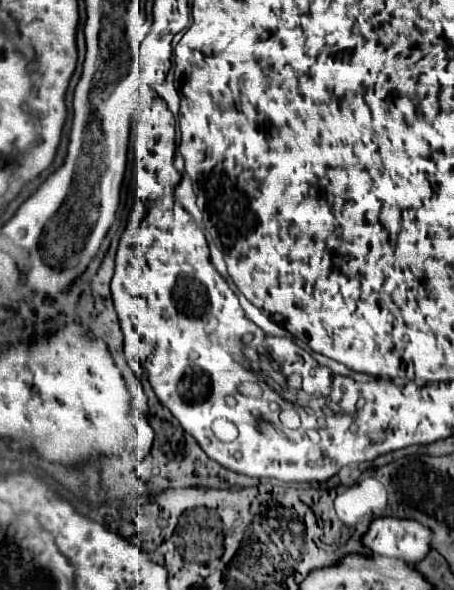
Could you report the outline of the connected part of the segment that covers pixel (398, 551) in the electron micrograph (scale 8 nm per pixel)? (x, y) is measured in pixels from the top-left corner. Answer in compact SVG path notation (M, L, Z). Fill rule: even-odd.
M380 516L370 522L364 544L374 554L416 564L430 552L430 538L432 530L416 520Z

